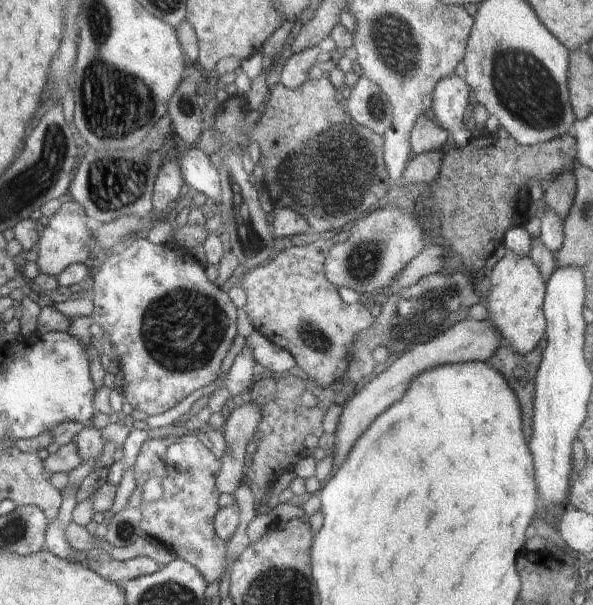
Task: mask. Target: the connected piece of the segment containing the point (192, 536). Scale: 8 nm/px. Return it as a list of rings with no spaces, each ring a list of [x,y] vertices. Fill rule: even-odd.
[[[172,435],[163,438],[145,437],[133,465],[136,485],[128,504],[141,512],[139,528],[147,532],[149,538],[159,541],[179,559],[186,560],[191,566],[195,566],[201,572],[205,584],[219,583],[225,572],[227,554],[225,541],[215,534],[213,526],[214,516],[220,509],[221,492],[216,485],[216,478],[221,468],[220,455],[201,446],[201,464],[199,464],[199,442],[195,442],[197,462],[193,462],[191,468],[175,470],[165,462],[167,446],[171,446],[175,440],[181,440],[181,438]],[[149,478],[159,478],[163,486],[162,497],[154,503],[143,500],[143,484]]]

